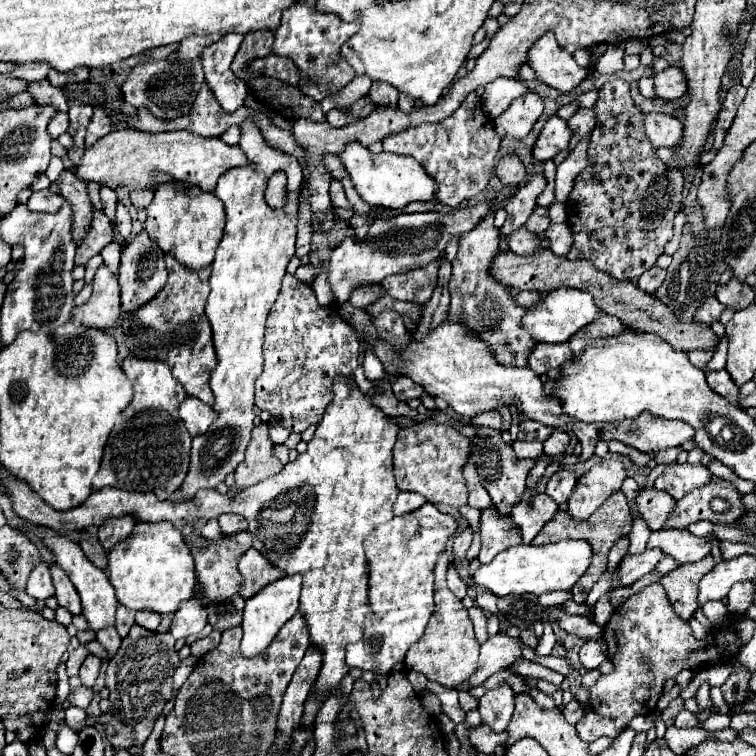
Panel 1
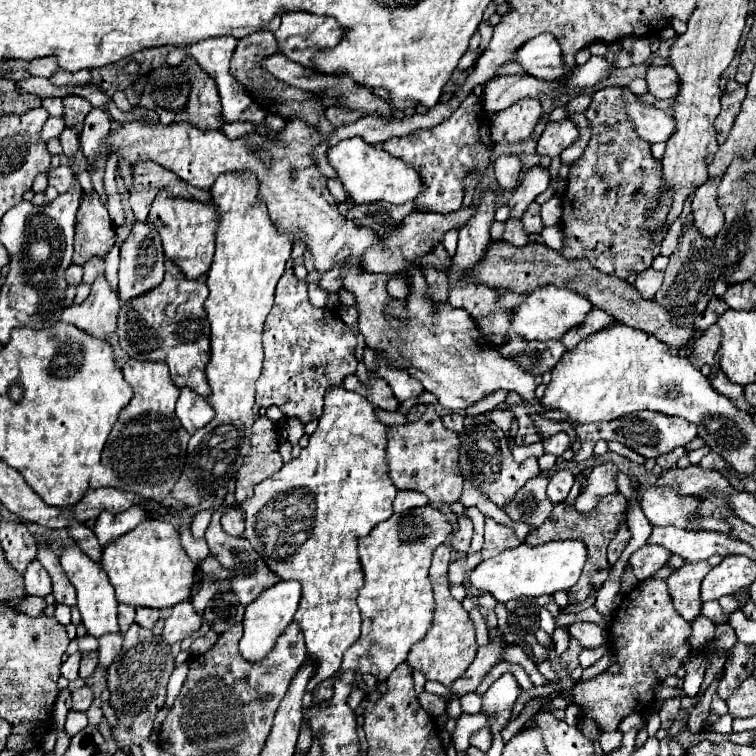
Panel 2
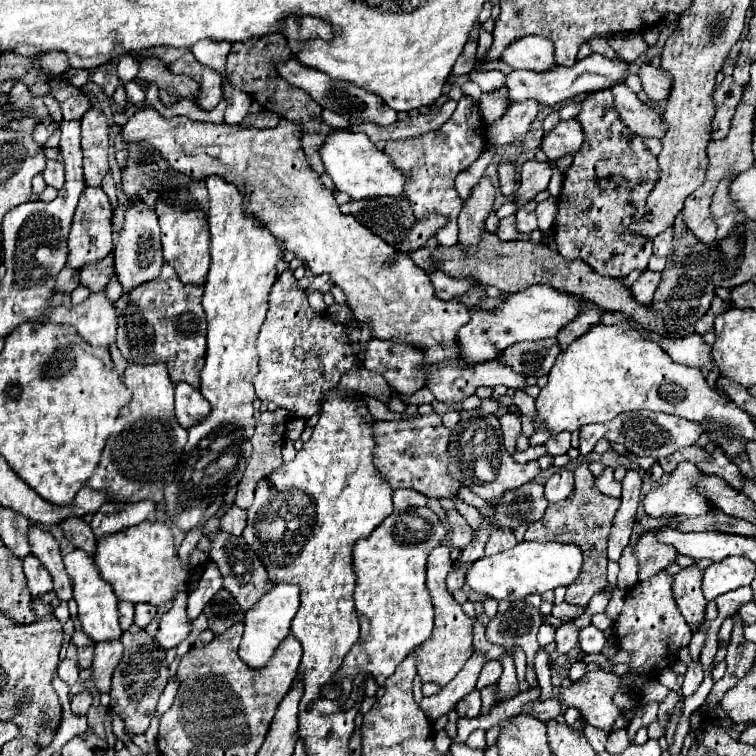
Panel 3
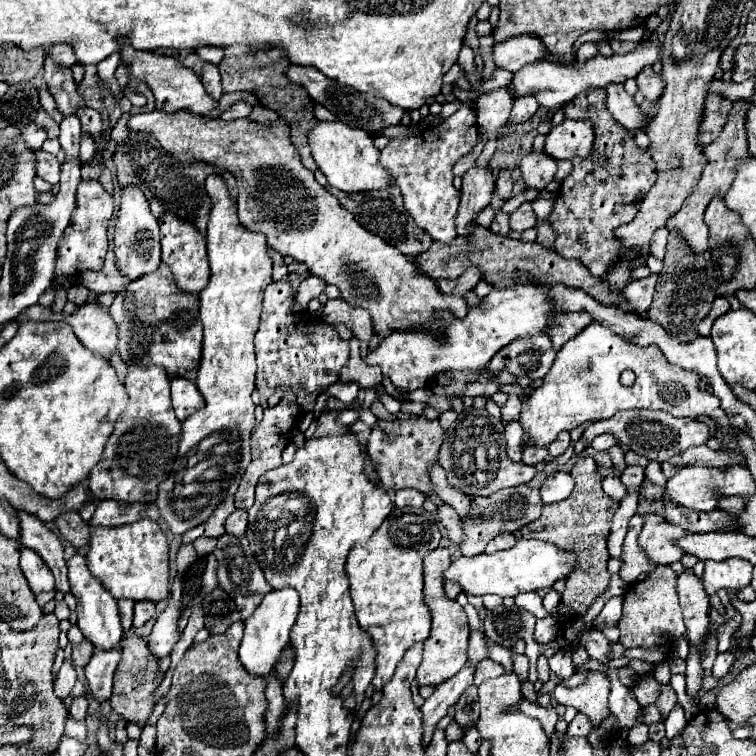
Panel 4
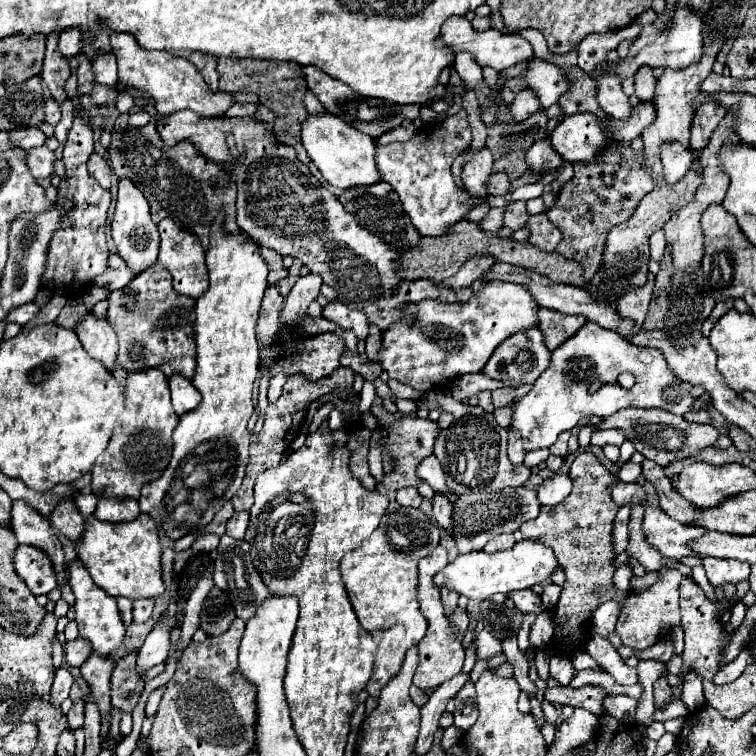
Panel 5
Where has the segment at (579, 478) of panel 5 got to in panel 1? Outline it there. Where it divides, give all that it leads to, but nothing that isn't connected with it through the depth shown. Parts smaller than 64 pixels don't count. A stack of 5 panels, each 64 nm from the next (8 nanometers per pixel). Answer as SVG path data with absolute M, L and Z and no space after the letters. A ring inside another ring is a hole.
M616 492L612 494L588 520L572 520L568 516L568 512L564 510L558 510L558 514L554 516L552 522L548 522L540 534L536 536L536 540L532 544L548 544L554 543L556 540L568 540L568 538L580 538L580 540L586 540L592 544L594 548L594 558L592 558L592 566L588 568L588 572L578 580L576 588L572 588L574 592L574 600L576 602L586 602L586 596L590 592L590 588L594 586L594 582L598 582L598 578L606 572L606 560L608 560L608 552L610 548L616 544L616 540L620 540L622 536L628 536L630 534L630 528L632 528L632 520L628 520L628 500L622 492Z

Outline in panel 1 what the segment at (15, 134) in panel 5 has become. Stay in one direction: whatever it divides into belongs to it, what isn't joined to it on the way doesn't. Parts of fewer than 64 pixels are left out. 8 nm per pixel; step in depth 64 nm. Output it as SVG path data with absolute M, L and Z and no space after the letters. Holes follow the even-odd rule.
M58 112L52 122L48 124L48 132L52 134L52 138L58 138L60 134L64 134L68 130L68 114L66 112Z

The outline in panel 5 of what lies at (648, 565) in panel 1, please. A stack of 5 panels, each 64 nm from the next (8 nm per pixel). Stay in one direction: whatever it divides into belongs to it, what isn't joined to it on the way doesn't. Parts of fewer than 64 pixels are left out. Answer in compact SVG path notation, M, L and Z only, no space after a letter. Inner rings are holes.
M646 506L642 530L644 530L648 544L654 546L662 556L674 558L674 560L680 560L682 556L694 554L694 552L688 552L688 546L684 542L680 542L680 524L672 526L672 532L670 532L668 520L670 518L660 507ZM670 534L674 534L674 538Z

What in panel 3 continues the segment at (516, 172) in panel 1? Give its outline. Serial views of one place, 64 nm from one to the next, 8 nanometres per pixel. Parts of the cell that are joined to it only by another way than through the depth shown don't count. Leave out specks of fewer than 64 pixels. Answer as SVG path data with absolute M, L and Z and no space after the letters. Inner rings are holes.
M500 160L498 164L498 180L504 196L510 196L516 190L516 164L510 160Z

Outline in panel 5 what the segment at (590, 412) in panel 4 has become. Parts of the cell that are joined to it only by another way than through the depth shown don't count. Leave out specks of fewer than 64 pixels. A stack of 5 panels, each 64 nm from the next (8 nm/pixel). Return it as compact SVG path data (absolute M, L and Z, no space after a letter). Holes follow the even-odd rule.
M586 322L576 336L568 338L568 342L552 352L550 366L534 382L534 388L516 402L512 428L522 432L526 452L550 448L560 432L572 430L586 416L606 418L630 406L662 408L682 416L692 410L696 400L690 394L690 388L692 384L680 380L668 368L660 350L634 346L616 332L606 330L596 322ZM622 372L632 372L636 376L636 384L630 390L618 384Z

